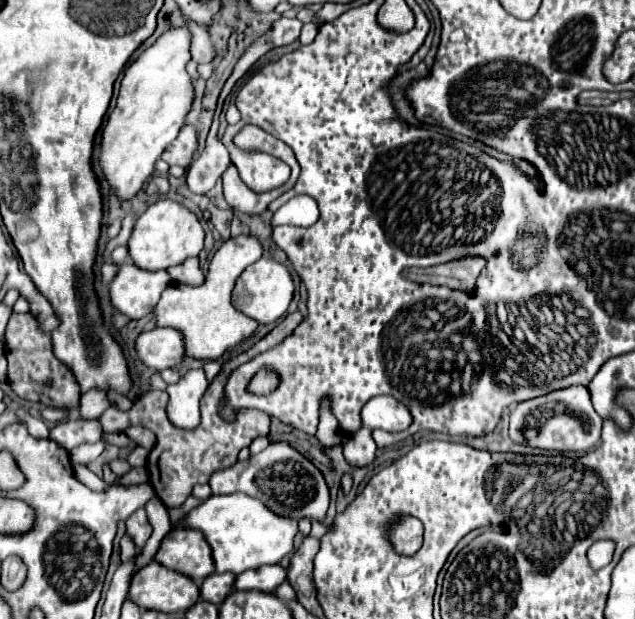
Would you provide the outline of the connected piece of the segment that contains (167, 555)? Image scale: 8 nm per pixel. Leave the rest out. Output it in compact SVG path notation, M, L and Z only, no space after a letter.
M171 530L163 538L155 560L165 568L189 576L197 584L215 570L211 548L199 530Z

